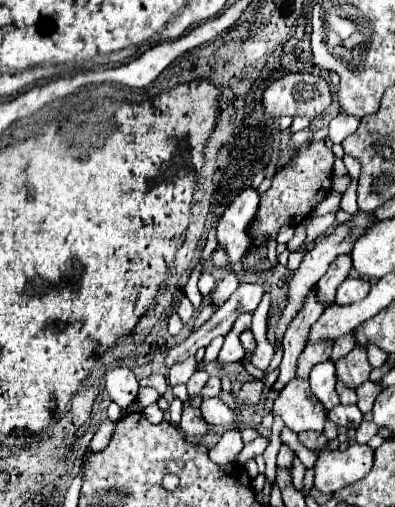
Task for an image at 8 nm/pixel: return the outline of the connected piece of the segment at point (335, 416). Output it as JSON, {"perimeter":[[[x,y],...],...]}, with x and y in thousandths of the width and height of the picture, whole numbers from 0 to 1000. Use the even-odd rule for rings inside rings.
{"perimeter":[[[851,799],[830,811],[830,826],[851,838],[871,838],[881,846],[906,846],[916,834],[916,815],[901,799]]]}

